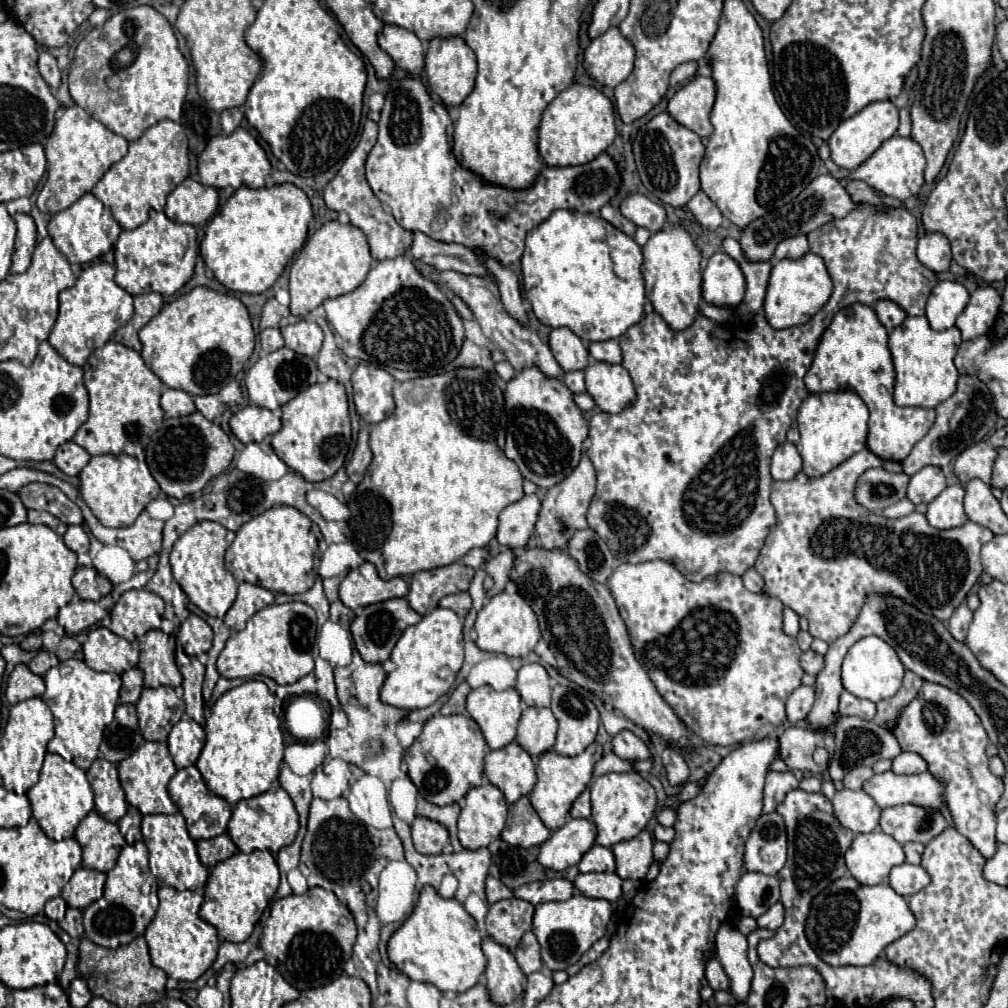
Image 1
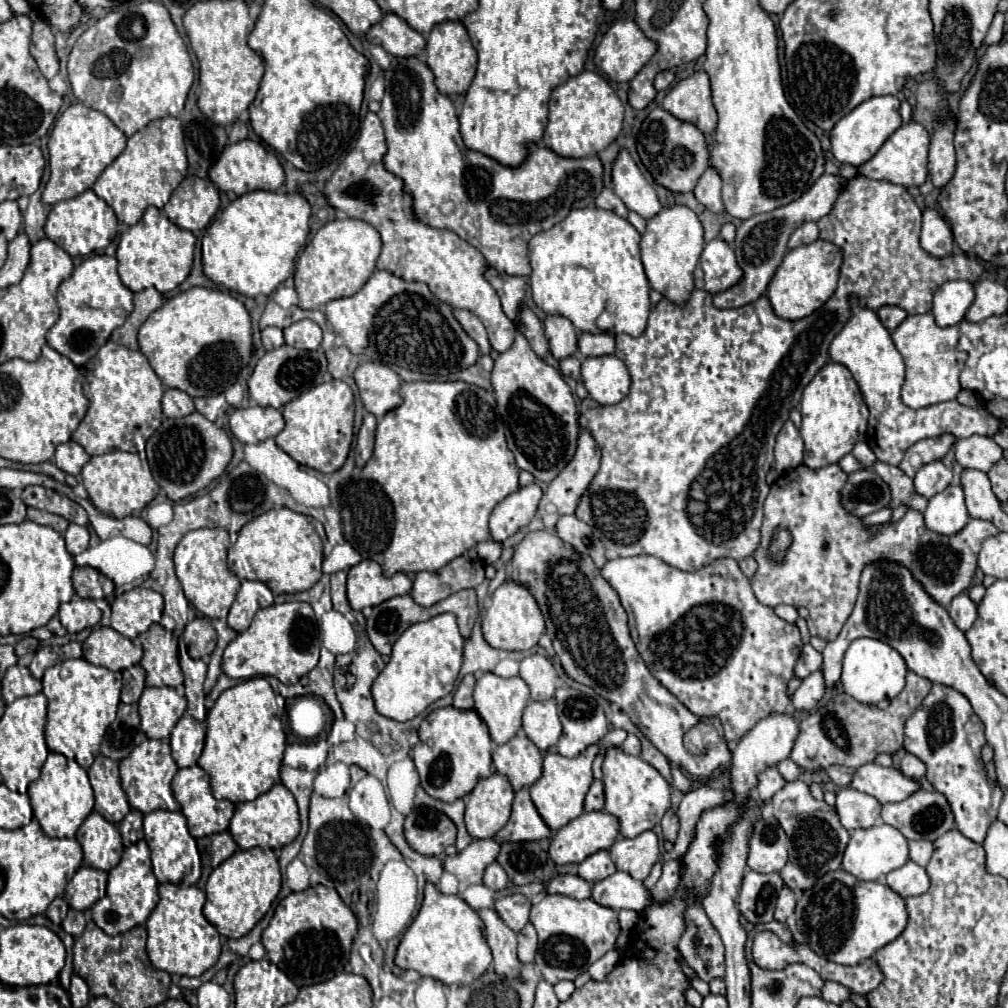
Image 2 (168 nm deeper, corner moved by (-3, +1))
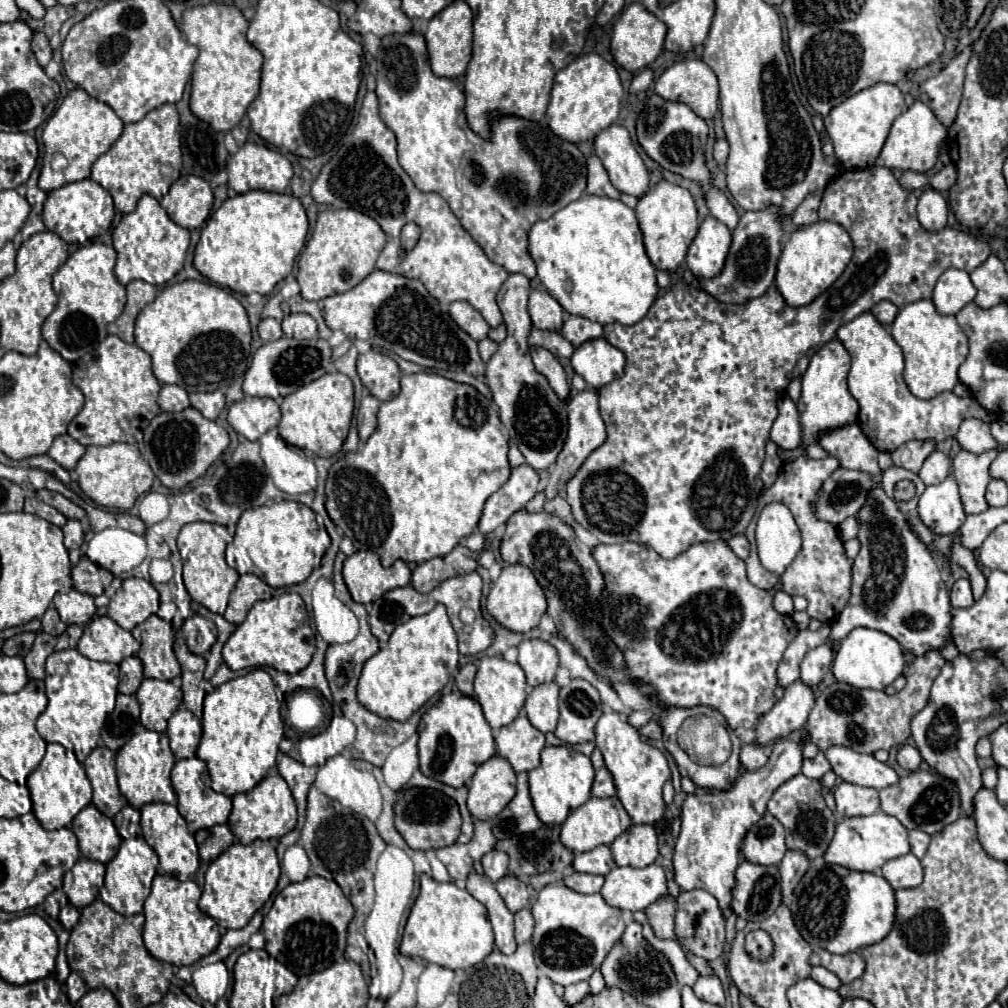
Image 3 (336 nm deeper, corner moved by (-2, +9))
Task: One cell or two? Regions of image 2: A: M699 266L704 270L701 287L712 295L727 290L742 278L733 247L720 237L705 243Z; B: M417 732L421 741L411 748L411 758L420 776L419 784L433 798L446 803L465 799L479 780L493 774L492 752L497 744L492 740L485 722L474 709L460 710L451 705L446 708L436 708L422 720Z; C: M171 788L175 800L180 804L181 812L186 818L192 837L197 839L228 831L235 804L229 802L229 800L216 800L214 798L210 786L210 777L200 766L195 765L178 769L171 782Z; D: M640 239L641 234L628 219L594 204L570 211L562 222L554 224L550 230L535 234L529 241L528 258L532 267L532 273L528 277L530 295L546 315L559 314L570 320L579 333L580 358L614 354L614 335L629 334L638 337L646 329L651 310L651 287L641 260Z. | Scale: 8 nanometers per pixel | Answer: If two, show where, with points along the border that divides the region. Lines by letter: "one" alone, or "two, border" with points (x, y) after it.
A: one
B: one
C: one
D: two, border (579, 333), (584, 331), (590, 333), (607, 332), (613, 335)

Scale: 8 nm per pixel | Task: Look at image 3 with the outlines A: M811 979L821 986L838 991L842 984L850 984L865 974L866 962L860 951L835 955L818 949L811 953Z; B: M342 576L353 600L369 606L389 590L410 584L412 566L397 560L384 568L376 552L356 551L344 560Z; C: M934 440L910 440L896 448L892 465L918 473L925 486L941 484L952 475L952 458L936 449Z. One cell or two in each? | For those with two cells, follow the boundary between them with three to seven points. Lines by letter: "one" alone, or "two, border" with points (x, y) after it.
A: two, border (812, 967), (815, 965), (826, 967), (842, 983)
B: one
C: two, border (936, 449), (922, 462), (918, 472)

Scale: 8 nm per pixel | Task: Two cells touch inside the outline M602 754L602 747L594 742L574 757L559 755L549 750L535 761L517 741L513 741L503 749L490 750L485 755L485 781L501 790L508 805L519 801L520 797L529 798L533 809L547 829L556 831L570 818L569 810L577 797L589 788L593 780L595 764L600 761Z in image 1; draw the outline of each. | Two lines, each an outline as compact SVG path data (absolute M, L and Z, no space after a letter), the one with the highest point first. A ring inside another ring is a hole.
M513 741L485 755L484 776L485 781L501 790L507 804L512 805L520 797L530 797L536 783L535 759Z
M594 742L588 745L581 754L574 755L574 757L559 755L557 752L549 750L535 761L536 783L531 790L529 800L547 829L556 831L568 821L571 806L577 797L589 788L593 780L595 764L600 761L602 754L602 747Z

